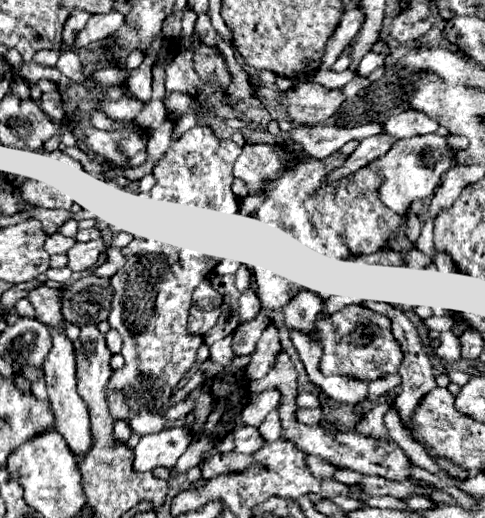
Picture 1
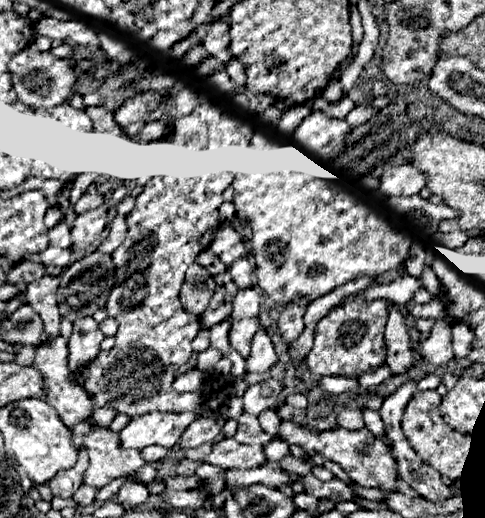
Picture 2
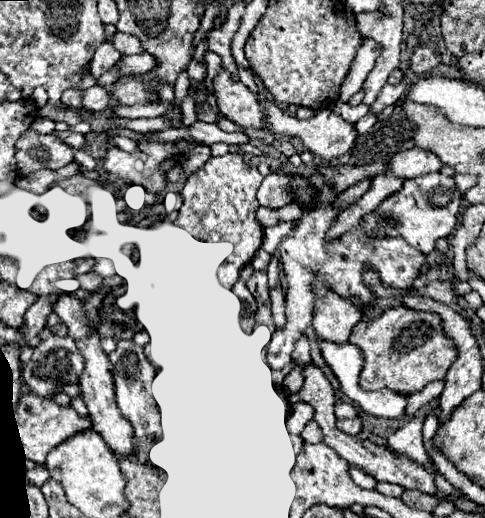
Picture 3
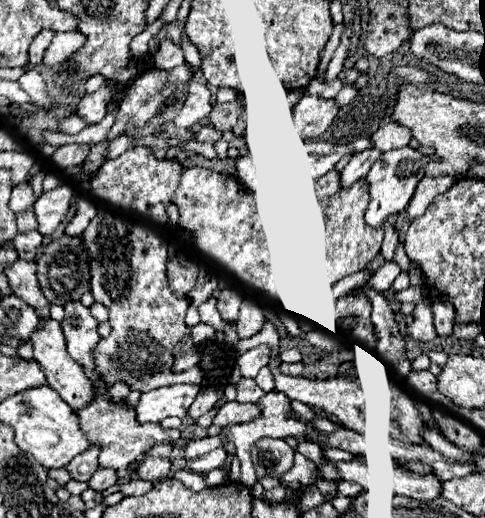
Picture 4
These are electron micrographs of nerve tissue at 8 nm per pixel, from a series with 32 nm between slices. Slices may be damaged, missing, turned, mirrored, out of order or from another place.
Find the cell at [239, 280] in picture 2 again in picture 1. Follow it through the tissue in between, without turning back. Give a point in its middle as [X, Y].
[243, 277]

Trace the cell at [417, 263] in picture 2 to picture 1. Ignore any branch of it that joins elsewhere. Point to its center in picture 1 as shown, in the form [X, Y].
[414, 228]

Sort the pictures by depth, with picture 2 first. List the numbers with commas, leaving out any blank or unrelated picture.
2, 4, 1, 3

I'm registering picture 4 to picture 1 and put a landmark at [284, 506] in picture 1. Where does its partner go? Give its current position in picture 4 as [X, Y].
[279, 448]

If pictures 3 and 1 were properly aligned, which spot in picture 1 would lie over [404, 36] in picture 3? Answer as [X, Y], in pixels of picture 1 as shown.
[389, 2]

